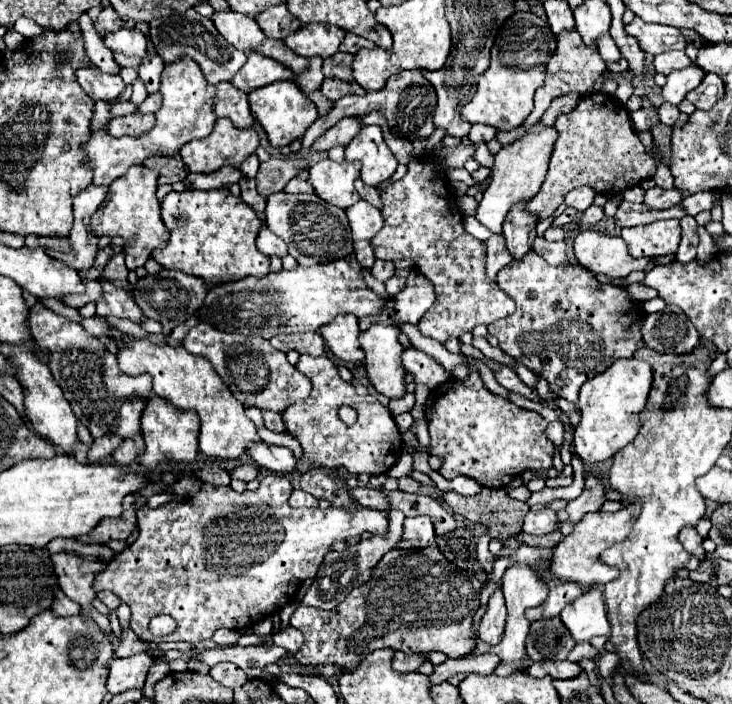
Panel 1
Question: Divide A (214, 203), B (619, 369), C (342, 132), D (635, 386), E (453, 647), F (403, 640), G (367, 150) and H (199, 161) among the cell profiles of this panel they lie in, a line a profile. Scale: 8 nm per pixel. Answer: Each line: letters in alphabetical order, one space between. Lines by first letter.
A
B D
C
E F
G
H

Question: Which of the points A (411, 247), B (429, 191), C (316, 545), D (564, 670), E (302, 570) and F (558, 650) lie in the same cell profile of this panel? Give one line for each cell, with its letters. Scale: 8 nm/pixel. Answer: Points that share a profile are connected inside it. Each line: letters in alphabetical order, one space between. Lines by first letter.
A B
C E
D
F

